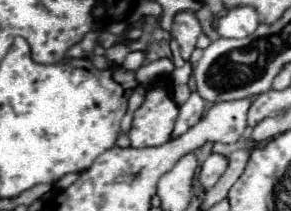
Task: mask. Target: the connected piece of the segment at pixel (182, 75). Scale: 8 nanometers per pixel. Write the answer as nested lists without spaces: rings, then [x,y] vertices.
[[[188,61],[182,67],[175,68],[171,73],[171,79],[174,86],[187,84],[192,75],[192,66]]]

